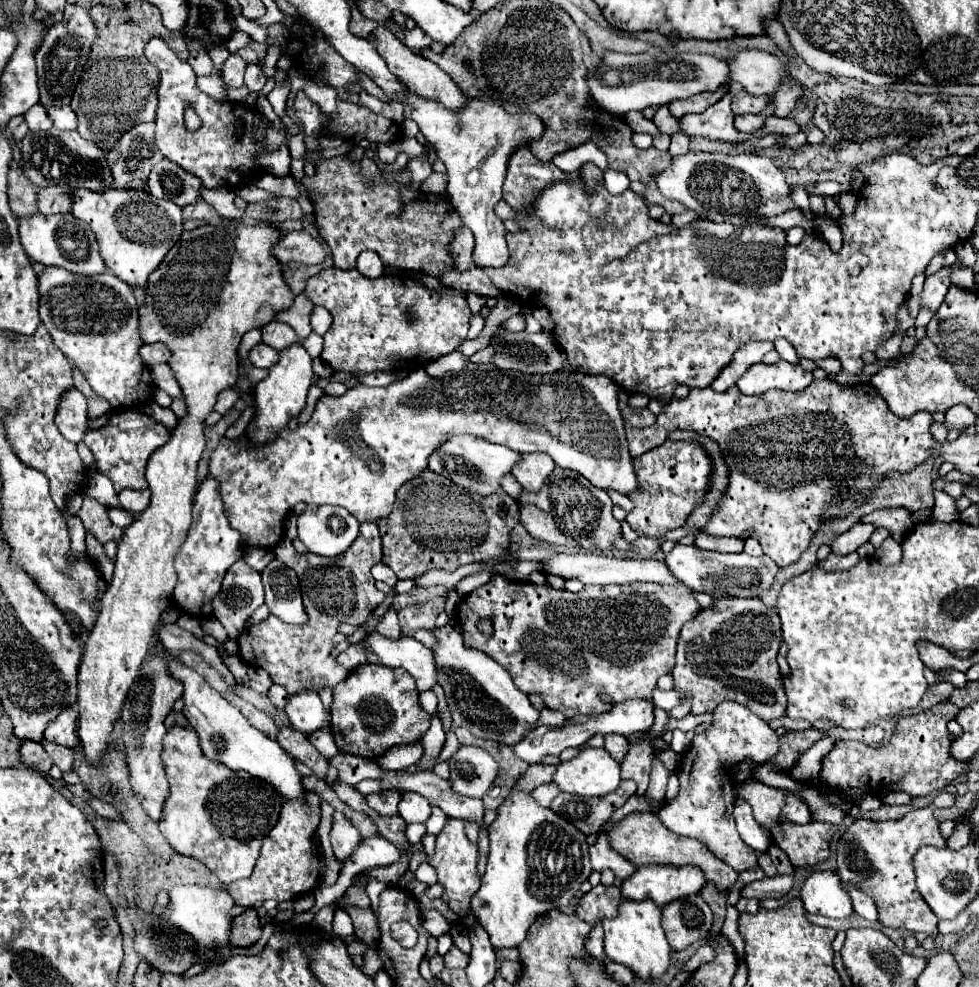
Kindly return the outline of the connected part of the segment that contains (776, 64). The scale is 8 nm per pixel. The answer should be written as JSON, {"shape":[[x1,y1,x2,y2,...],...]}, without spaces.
{"shape":[[742,50,728,66,732,70,732,82,740,82,752,96,772,96,780,88,784,64,774,54]]}

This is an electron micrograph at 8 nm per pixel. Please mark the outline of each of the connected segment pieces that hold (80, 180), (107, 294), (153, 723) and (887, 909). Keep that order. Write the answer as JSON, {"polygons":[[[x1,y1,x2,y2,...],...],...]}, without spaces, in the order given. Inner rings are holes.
{"polygons":[[[48,130,48,132,28,132,20,142,22,152,22,172,38,188,48,188,56,184,70,184,74,188,106,190,112,182,112,174,106,166,104,152,94,144,84,140,76,130]],[[46,268,44,274,40,274,40,320,46,326,46,330,52,336,52,342,58,350,62,350,86,376,92,390,106,398,112,408,126,406,126,404,144,404,150,402,154,396,154,382,150,378,150,368,140,362,140,356,136,350,144,344,138,334,138,304,132,294,132,288,116,278,114,274,100,274,100,276,76,276,68,274,60,268]],[[154,646,150,650,148,660,142,664,140,678,134,682,132,690,128,692,126,706,122,710,122,726,124,726,124,744,126,744,126,758,130,764,130,782,132,790,138,794,142,808,146,814,158,822,162,814,162,806,168,798,168,780,162,766,162,740,166,736,164,718,172,710,172,704,180,698,182,686,180,682,172,680,166,672,166,664,156,656,156,652,164,650,162,646]],[[932,808,912,810,896,822,854,820,838,840,838,876,844,882,854,880,856,886,874,900,880,924,936,936,938,918,920,896,912,874,912,858,922,846,946,848,946,840,940,834,940,822,932,816]]]}

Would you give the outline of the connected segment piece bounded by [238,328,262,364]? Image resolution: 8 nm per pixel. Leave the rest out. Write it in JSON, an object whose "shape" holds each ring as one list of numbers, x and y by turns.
{"shape":[[260,328,252,329,244,334,244,338,242,338,242,342,240,342,238,347,238,358,240,358,240,362,246,364,250,350,261,342,262,332]]}

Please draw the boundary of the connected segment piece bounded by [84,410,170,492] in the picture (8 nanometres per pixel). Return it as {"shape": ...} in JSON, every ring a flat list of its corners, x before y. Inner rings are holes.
{"shape":[[128,410,128,412,120,412,120,414,112,416,110,422,100,430,88,430,84,444,94,454,98,472,108,476,114,484,114,490,120,492,124,488,146,488,148,486,146,478,144,478,146,460,150,458,150,454,156,448,160,448,164,442,168,442,168,438,170,438,170,432,160,422,148,418,142,412]]}

